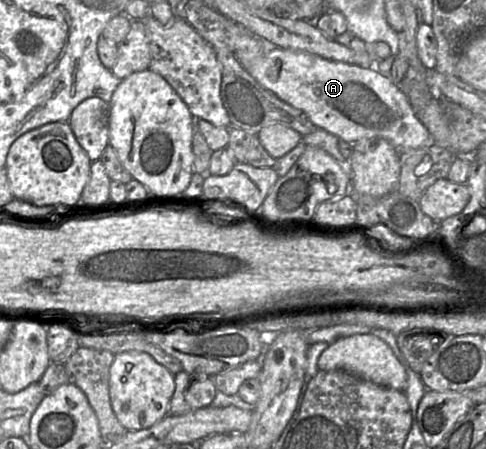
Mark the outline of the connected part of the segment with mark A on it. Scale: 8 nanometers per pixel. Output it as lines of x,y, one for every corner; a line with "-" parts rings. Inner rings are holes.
273,46
260,60
251,62
249,74
281,100
303,111
316,128
347,143
354,144
365,138
378,137
385,139
399,152
435,144
427,128
415,116
406,94
391,81
388,74
383,74
376,68
363,68
304,51

